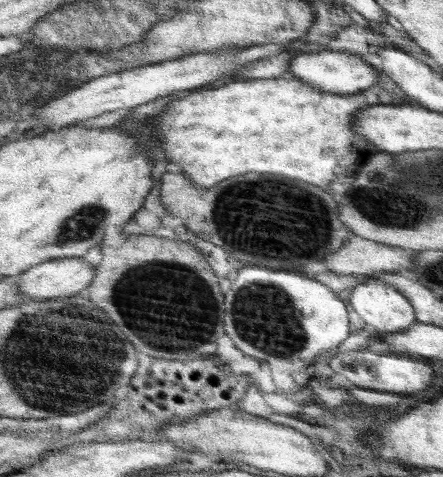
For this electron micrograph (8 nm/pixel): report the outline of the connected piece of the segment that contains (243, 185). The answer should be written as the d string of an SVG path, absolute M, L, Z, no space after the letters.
M166 173L161 181L160 199L169 215L184 220L186 229L222 247L228 255L242 263L266 265L268 269L306 271L306 275L314 277L318 273L316 265L322 263L328 253L336 253L353 236L352 230L338 218L338 201L322 187L272 173L248 173L244 177L230 177L230 181L221 183L213 188L200 188L182 173Z

